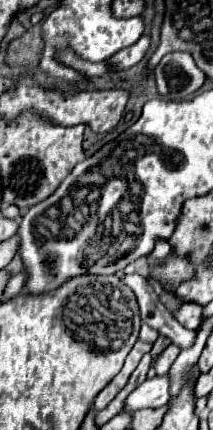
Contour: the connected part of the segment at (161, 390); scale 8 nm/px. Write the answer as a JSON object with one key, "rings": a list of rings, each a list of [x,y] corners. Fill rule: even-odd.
{"rings":[[[155,376],[137,386],[123,402],[123,412],[137,412],[143,408],[159,408],[169,400],[169,376]]]}

